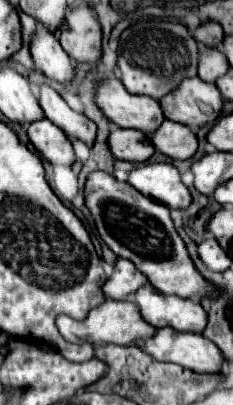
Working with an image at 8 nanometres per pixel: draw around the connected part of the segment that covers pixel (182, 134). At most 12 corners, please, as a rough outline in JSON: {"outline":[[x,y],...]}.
{"outline":[[164,120],[150,134],[160,154],[188,160],[198,150],[196,134]]}

